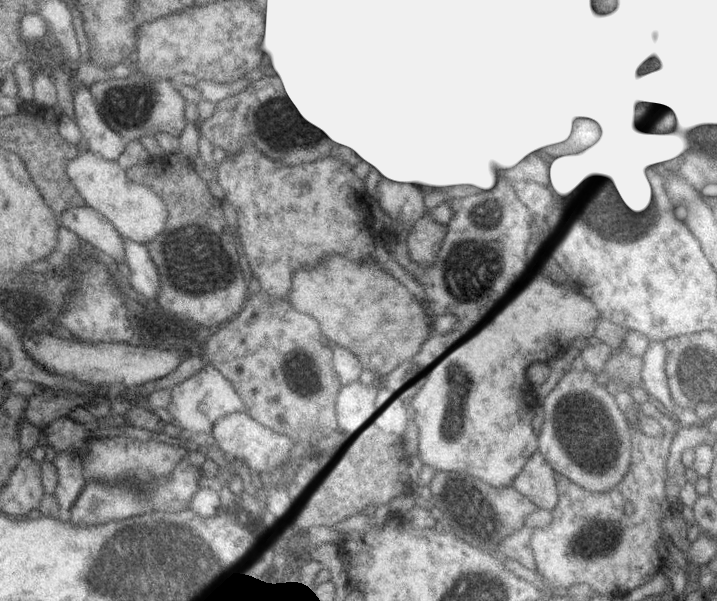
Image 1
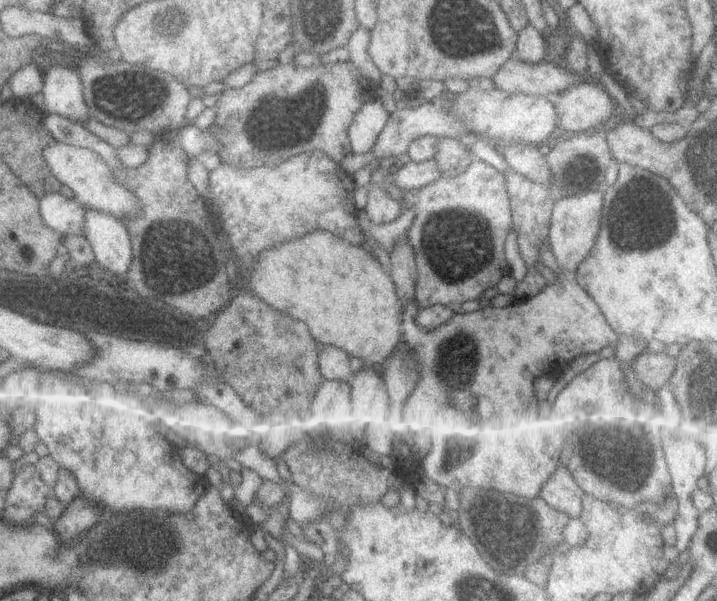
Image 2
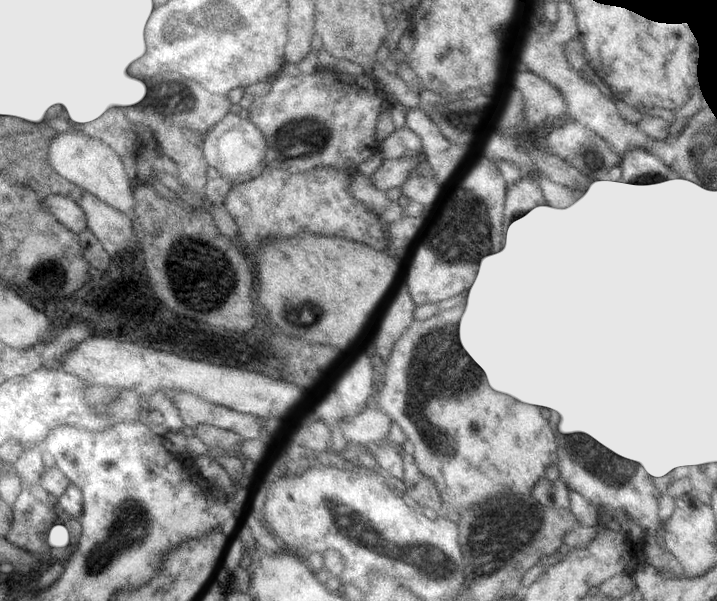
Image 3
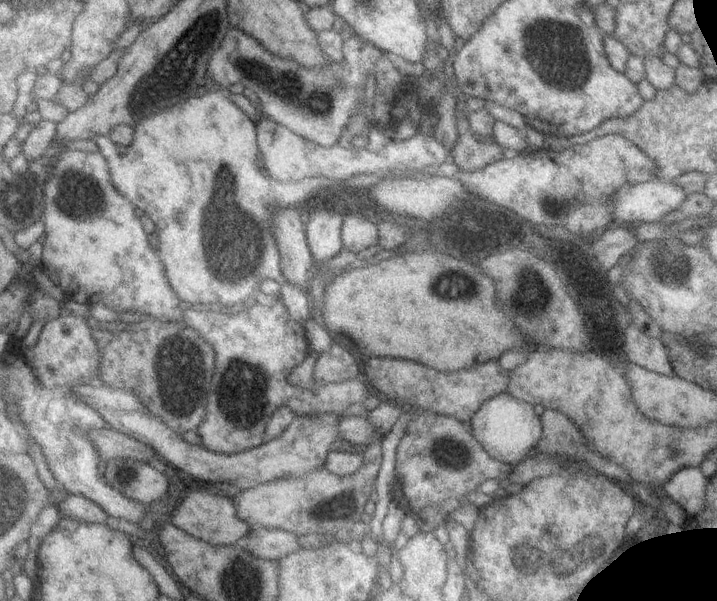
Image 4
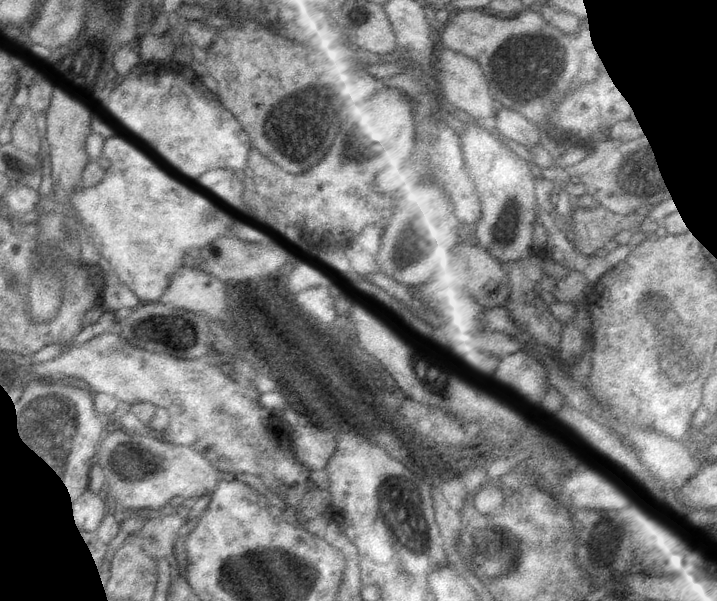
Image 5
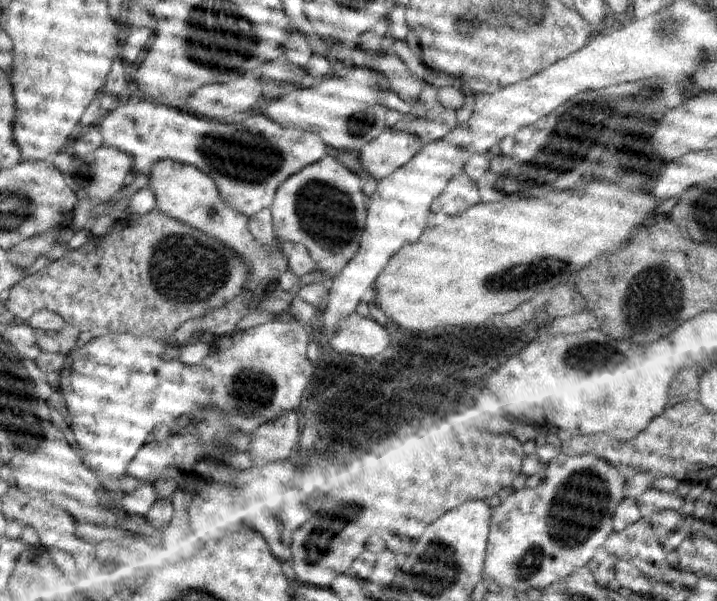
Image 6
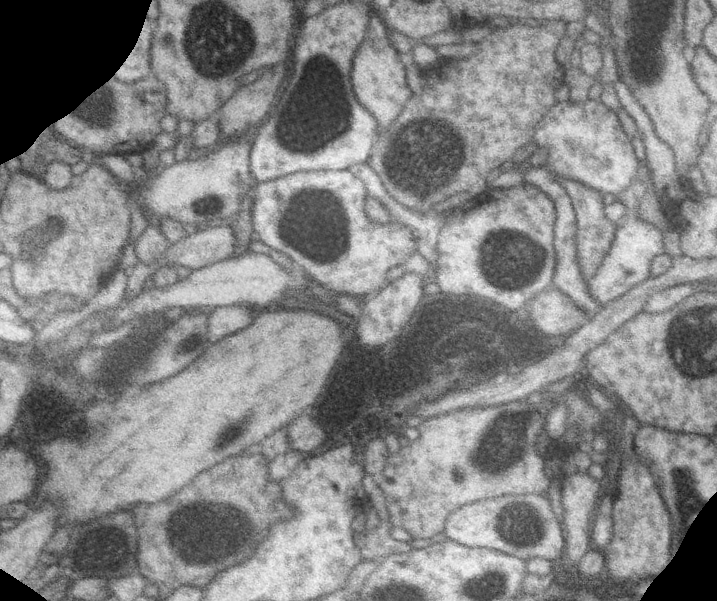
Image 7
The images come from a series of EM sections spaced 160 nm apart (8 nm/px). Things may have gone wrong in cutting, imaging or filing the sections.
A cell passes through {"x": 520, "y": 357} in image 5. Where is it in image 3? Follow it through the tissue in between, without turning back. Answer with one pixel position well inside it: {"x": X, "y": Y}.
{"x": 235, "y": 146}

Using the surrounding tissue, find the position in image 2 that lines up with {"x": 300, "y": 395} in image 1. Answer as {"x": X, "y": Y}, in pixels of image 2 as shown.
{"x": 285, "y": 388}

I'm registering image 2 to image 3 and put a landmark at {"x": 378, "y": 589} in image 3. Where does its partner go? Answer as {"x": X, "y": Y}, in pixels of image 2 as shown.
{"x": 394, "y": 594}

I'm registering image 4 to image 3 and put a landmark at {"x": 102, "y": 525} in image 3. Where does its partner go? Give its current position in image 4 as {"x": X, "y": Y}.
{"x": 590, "y": 41}

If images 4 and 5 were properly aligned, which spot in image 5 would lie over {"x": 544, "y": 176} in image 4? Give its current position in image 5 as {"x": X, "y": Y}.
{"x": 366, "y": 504}

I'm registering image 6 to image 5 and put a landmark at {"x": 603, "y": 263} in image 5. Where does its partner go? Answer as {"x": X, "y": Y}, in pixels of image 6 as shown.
{"x": 418, "y": 50}

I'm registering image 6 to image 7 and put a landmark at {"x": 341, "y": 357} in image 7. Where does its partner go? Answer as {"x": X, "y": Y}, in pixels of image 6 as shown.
{"x": 420, "y": 317}

